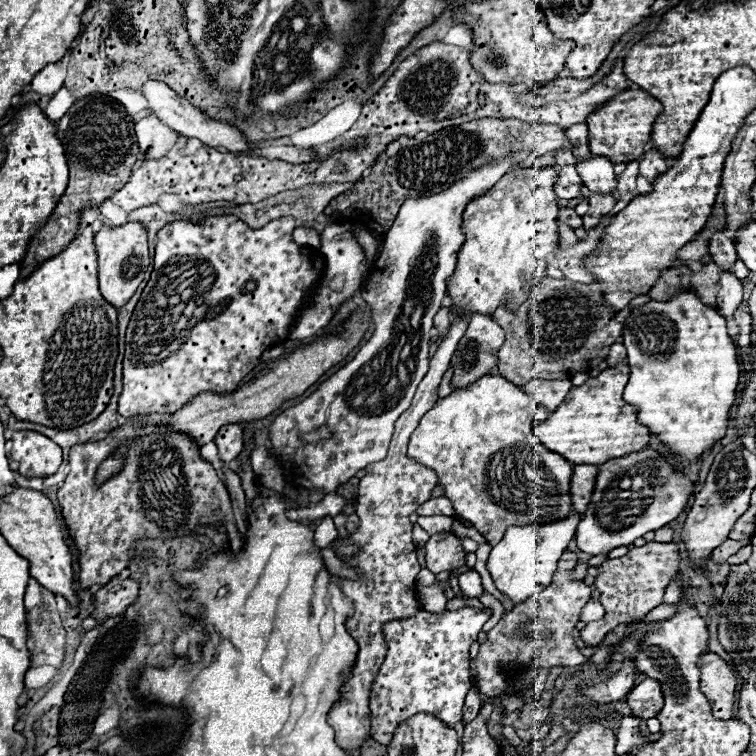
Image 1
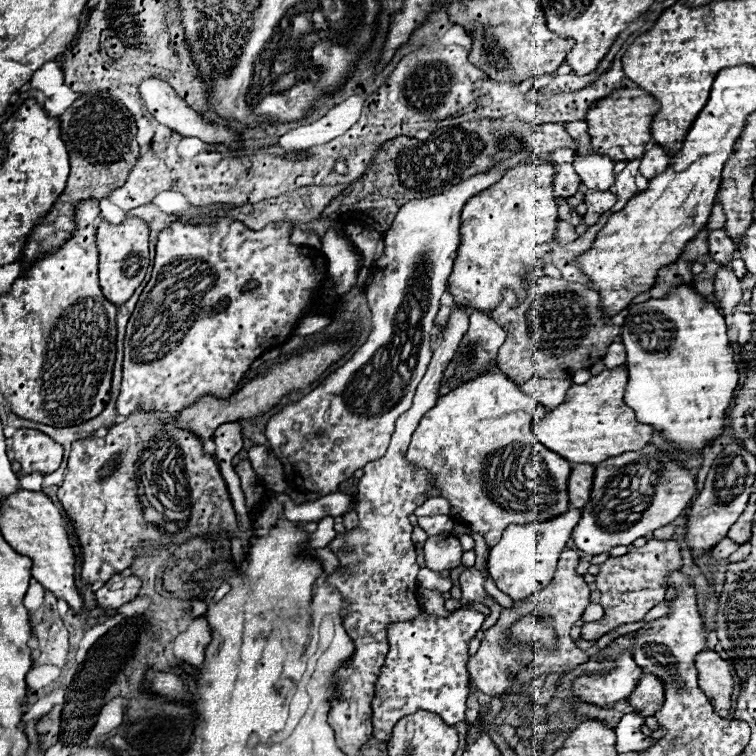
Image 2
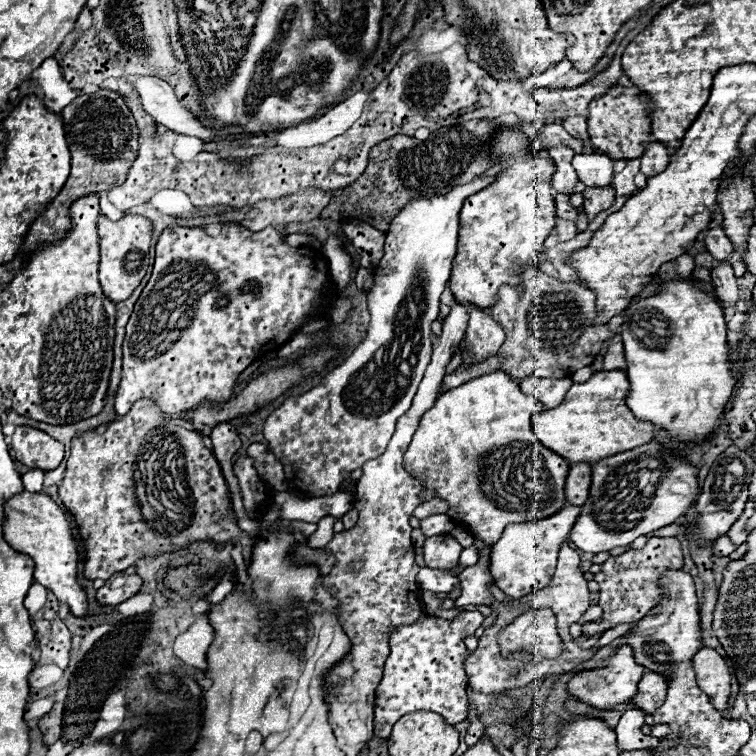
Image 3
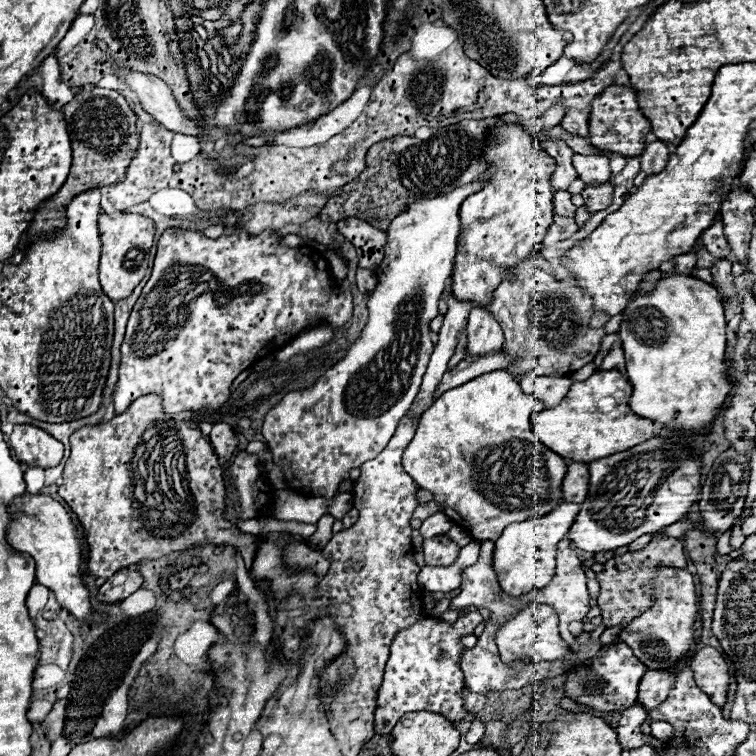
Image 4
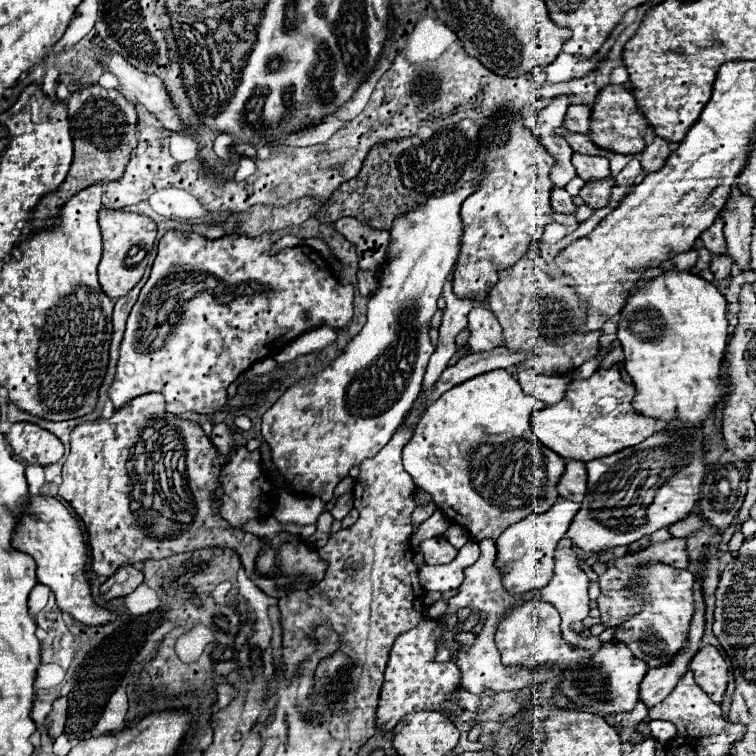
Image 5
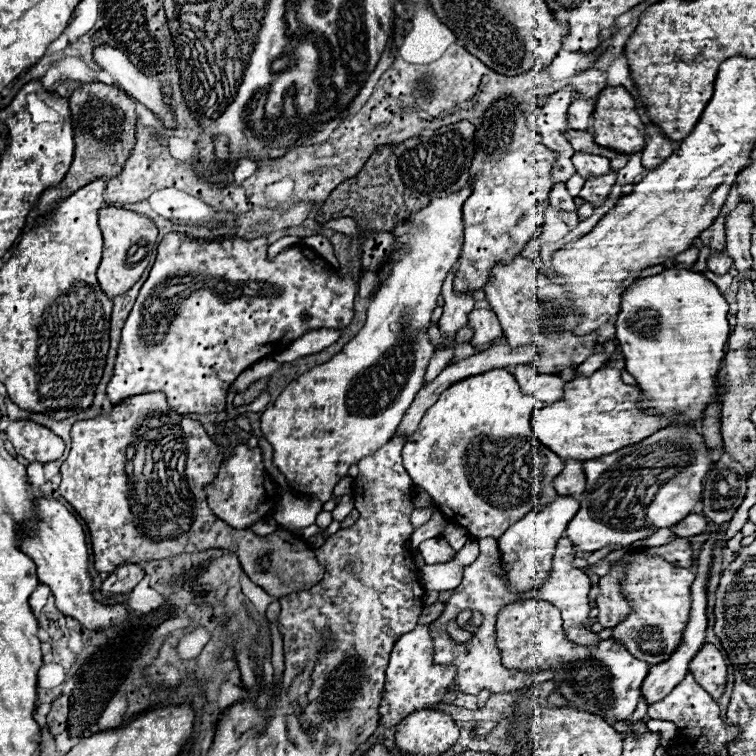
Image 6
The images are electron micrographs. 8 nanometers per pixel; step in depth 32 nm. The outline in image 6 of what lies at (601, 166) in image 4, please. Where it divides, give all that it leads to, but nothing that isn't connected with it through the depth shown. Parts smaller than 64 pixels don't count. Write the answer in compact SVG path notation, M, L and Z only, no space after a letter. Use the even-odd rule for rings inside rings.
M576 152L572 156L572 162L576 166L576 174L580 174L582 178L588 176L602 176L604 172L610 170L610 160L604 156L596 156L596 154L584 154L584 152Z

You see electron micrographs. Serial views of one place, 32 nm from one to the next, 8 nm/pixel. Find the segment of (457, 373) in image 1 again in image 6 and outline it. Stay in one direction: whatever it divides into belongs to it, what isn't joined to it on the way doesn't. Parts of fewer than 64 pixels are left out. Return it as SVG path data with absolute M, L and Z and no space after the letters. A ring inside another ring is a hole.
M484 308L472 310L468 320L470 320L470 326L474 328L474 338L470 340L470 344L478 350L488 350L490 342L502 336L502 328L492 310L484 310Z

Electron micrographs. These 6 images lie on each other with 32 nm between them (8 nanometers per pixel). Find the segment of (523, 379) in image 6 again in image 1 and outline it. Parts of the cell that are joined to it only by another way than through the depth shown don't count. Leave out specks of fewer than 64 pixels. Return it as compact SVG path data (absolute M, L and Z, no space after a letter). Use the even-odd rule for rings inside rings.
M532 380L524 386L524 392L552 412L564 402L568 388L572 388L570 380Z

